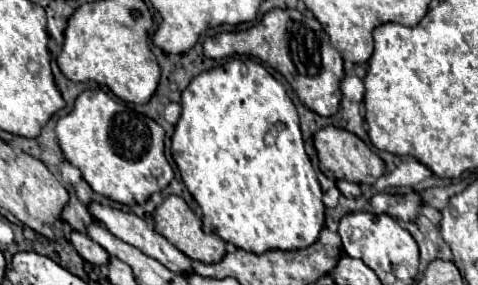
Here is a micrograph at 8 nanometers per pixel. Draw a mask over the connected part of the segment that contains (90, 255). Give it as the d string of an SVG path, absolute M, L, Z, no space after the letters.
M71 232L67 240L69 240L71 246L77 250L77 254L79 254L85 262L89 262L89 264L93 264L93 266L105 266L105 262L109 260L109 254L107 254L99 244L95 244L89 236L85 236L83 232Z

